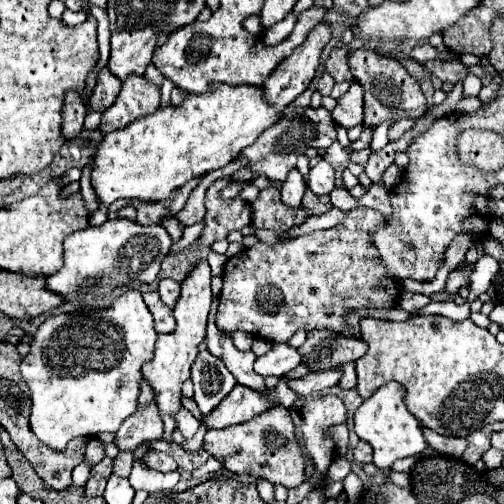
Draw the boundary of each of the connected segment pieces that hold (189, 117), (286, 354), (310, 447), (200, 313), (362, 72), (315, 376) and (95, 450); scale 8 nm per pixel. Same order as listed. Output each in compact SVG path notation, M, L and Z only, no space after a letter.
M216 84L212 92L204 92L204 96L186 96L186 100L180 106L160 106L154 114L142 116L128 124L122 130L116 130L112 134L106 134L100 142L96 154L94 154L94 170L92 170L92 186L96 190L96 196L100 202L110 204L118 198L128 200L166 200L168 194L182 184L186 184L190 178L202 176L210 170L224 168L228 162L232 162L242 148L256 142L256 138L276 124L280 120L282 112L268 104L264 96L264 88L254 86L228 86L228 84Z
M288 342L272 344L272 350L260 356L254 364L254 370L262 376L284 376L302 362L298 348L292 348Z
M326 395L310 400L300 408L302 416L302 438L306 452L314 464L314 470L318 472L316 486L326 486L324 472L330 468L336 448L330 438L324 436L324 430L328 426L346 422L346 408L344 402L337 396Z
M198 260L196 266L188 272L188 276L182 280L182 294L174 306L174 318L176 318L176 330L172 334L158 334L154 358L144 364L142 374L150 382L150 386L156 392L156 402L160 408L160 414L174 414L180 408L180 392L184 380L190 376L190 366L194 364L198 356L198 344L206 336L206 322L212 306L212 290L210 290L210 266L208 260Z
M360 48L350 54L348 64L354 78L364 88L364 126L378 126L384 120L420 118L426 114L428 106L420 84L406 72L406 68L398 60L382 56L368 48Z
M332 368L332 370L324 370L324 372L312 372L300 380L292 380L290 388L294 388L300 398L308 398L312 394L322 392L324 388L338 384L342 380L342 376L344 376L344 372L340 368Z
M92 436L90 440L88 440L88 444L86 444L86 460L90 460L92 464L96 464L96 462L100 462L106 454L104 454L104 442L98 438L98 436Z

